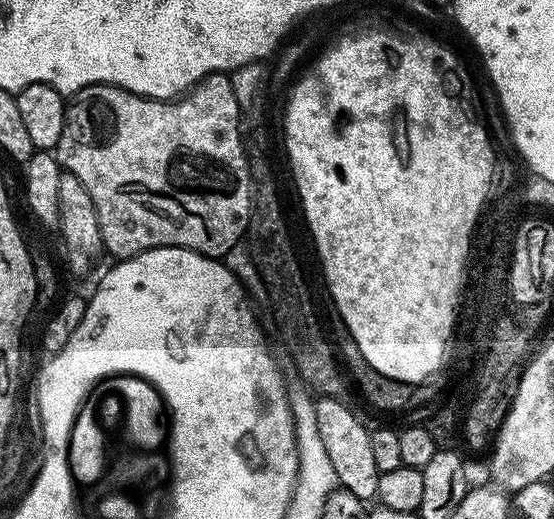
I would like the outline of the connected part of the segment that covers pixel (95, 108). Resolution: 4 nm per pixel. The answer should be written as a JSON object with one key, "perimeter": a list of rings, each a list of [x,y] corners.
{"perimeter":[[[209,74],[196,85],[190,87],[185,94],[173,99],[145,98],[143,94],[133,94],[119,86],[85,86],[69,99],[64,120],[64,132],[60,132],[60,140],[56,147],[56,162],[65,173],[76,176],[84,188],[88,188],[88,196],[92,196],[92,204],[96,204],[96,220],[100,224],[102,248],[114,260],[132,260],[137,254],[144,254],[161,246],[179,246],[196,254],[205,254],[207,259],[218,260],[233,245],[243,241],[246,226],[250,222],[250,180],[249,168],[246,166],[245,150],[242,147],[244,130],[238,127],[240,109],[236,95],[230,83],[230,74]]]}

